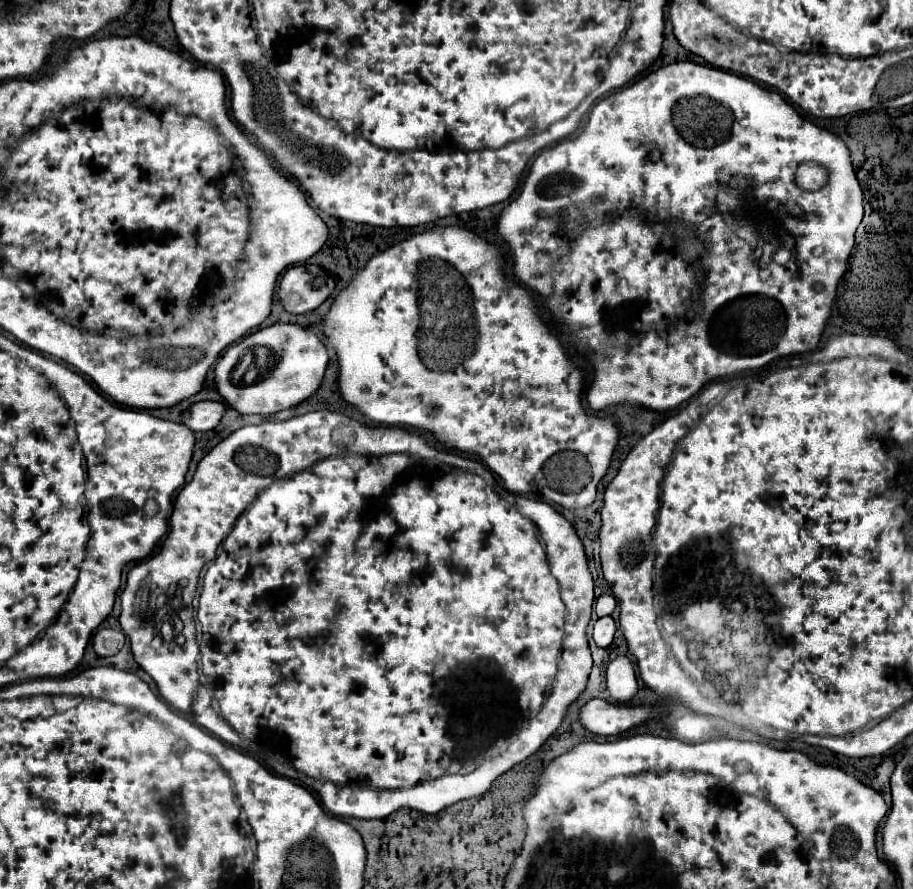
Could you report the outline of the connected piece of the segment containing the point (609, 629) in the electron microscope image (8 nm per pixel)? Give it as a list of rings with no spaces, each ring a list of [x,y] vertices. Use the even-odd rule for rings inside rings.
[[[608,615],[608,617],[600,617],[592,629],[592,639],[596,641],[598,647],[608,647],[614,639],[614,633],[616,633],[616,623],[614,619]]]

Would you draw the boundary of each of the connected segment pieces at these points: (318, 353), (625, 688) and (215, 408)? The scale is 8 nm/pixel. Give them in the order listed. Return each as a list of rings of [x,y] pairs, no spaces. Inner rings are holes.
[[[276,323],[254,331],[240,343],[228,347],[218,361],[214,375],[220,395],[238,413],[272,415],[312,397],[324,379],[326,365],[328,351],[312,331],[292,323]]]
[[[620,655],[614,661],[610,661],[606,669],[606,679],[608,679],[608,691],[616,701],[626,703],[638,691],[636,671],[634,671],[632,661],[626,655]]]
[[[200,401],[194,403],[186,413],[184,413],[184,423],[192,429],[192,431],[212,431],[220,419],[226,413],[226,403],[218,403],[218,401]]]

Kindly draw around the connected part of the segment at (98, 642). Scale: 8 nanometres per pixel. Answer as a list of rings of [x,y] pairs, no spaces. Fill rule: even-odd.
[[[98,629],[92,639],[92,645],[100,657],[108,657],[108,655],[116,655],[122,649],[124,641],[126,641],[124,635],[116,629]]]

